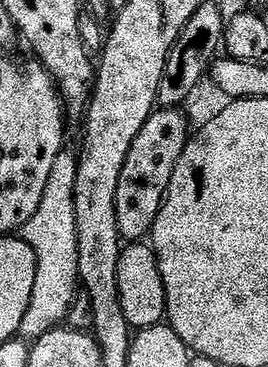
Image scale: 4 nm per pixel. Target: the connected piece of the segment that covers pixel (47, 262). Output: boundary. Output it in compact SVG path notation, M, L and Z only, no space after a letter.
M65 149L58 153L54 169L50 169L50 179L46 181L46 191L42 193L42 203L22 228L22 238L28 242L30 249L34 249L36 258L36 276L34 289L30 293L30 309L26 309L26 317L22 317L19 330L19 334L28 341L40 340L67 320L70 305L80 287L78 233L74 217L77 162L78 155L75 150Z

